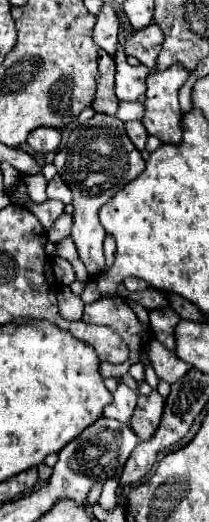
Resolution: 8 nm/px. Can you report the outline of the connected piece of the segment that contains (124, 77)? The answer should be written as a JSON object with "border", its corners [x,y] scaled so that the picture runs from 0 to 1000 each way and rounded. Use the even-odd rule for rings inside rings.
{"border":[[[574,82],[550,103],[550,119],[560,119],[560,146],[550,146],[560,188],[584,193],[656,192],[699,174],[694,151],[722,134],[703,126],[617,126]]]}

